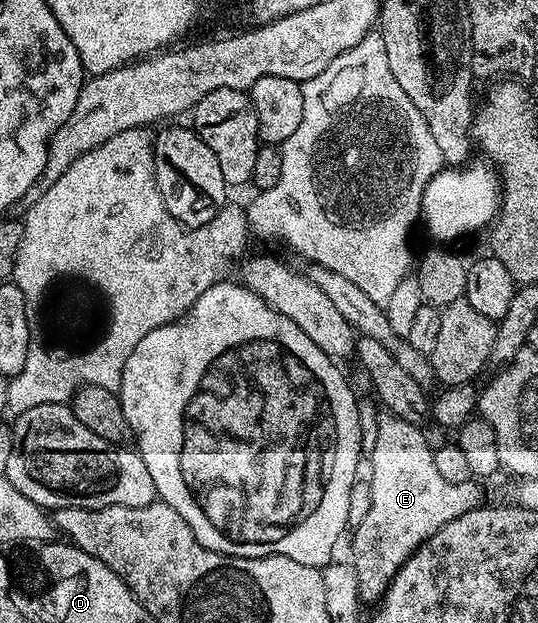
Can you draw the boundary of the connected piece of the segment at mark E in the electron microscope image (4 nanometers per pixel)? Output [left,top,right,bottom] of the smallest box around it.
[350,414,484,602]

